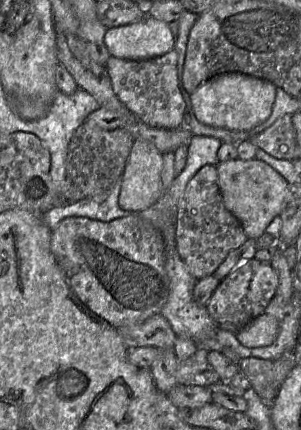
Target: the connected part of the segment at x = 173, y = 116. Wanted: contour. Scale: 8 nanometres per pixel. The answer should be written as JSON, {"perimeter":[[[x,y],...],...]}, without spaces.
{"perimeter":[[[169,52],[146,60],[126,60],[111,56],[106,70],[119,100],[132,115],[151,128],[174,130],[182,127],[186,105],[178,87],[177,52]]]}

